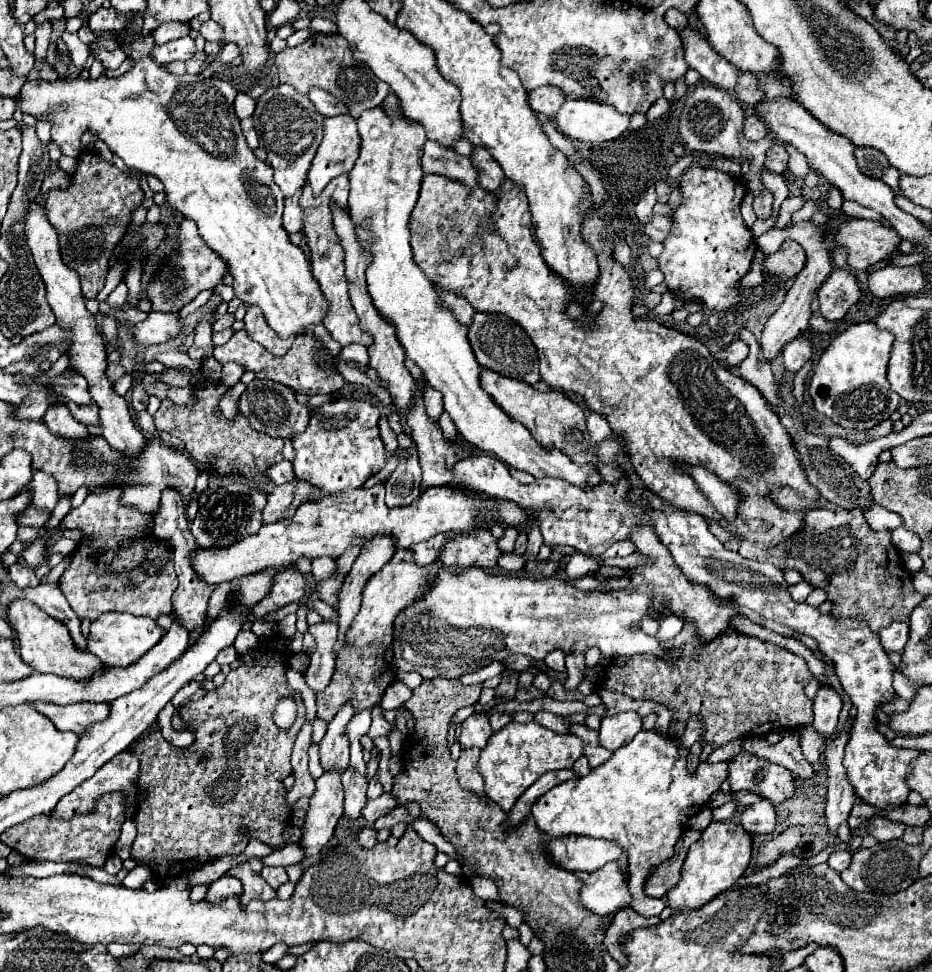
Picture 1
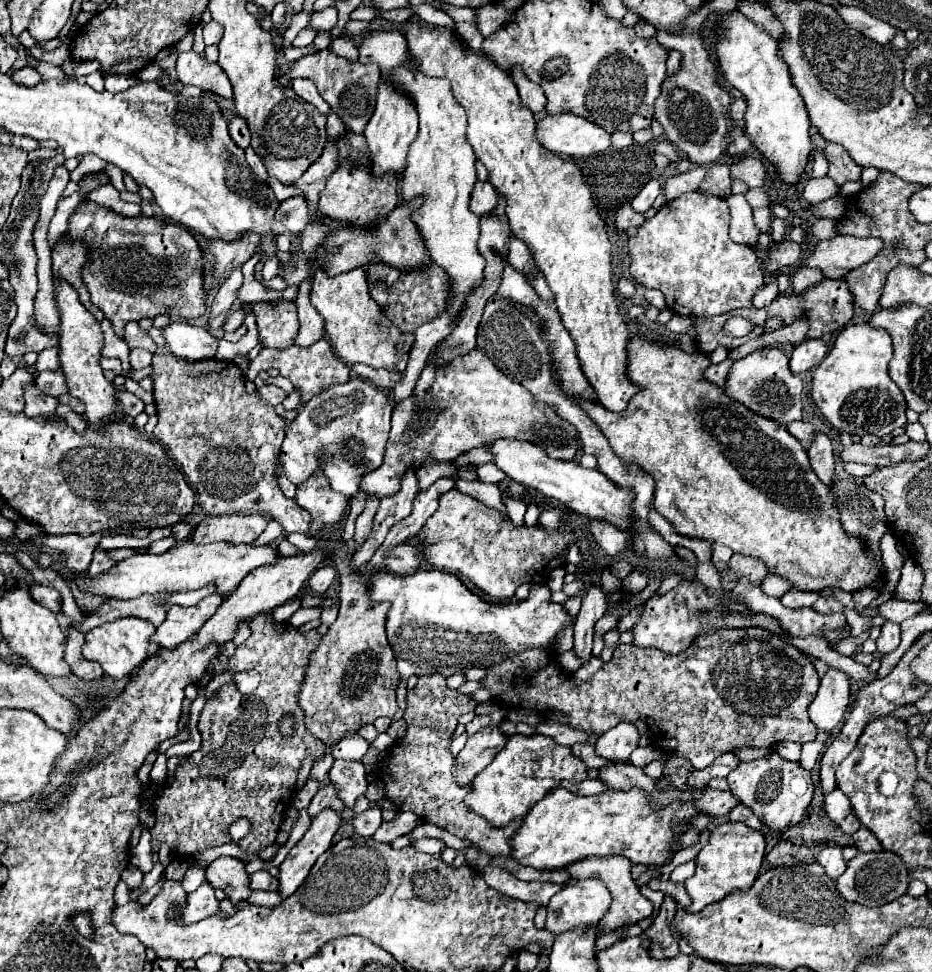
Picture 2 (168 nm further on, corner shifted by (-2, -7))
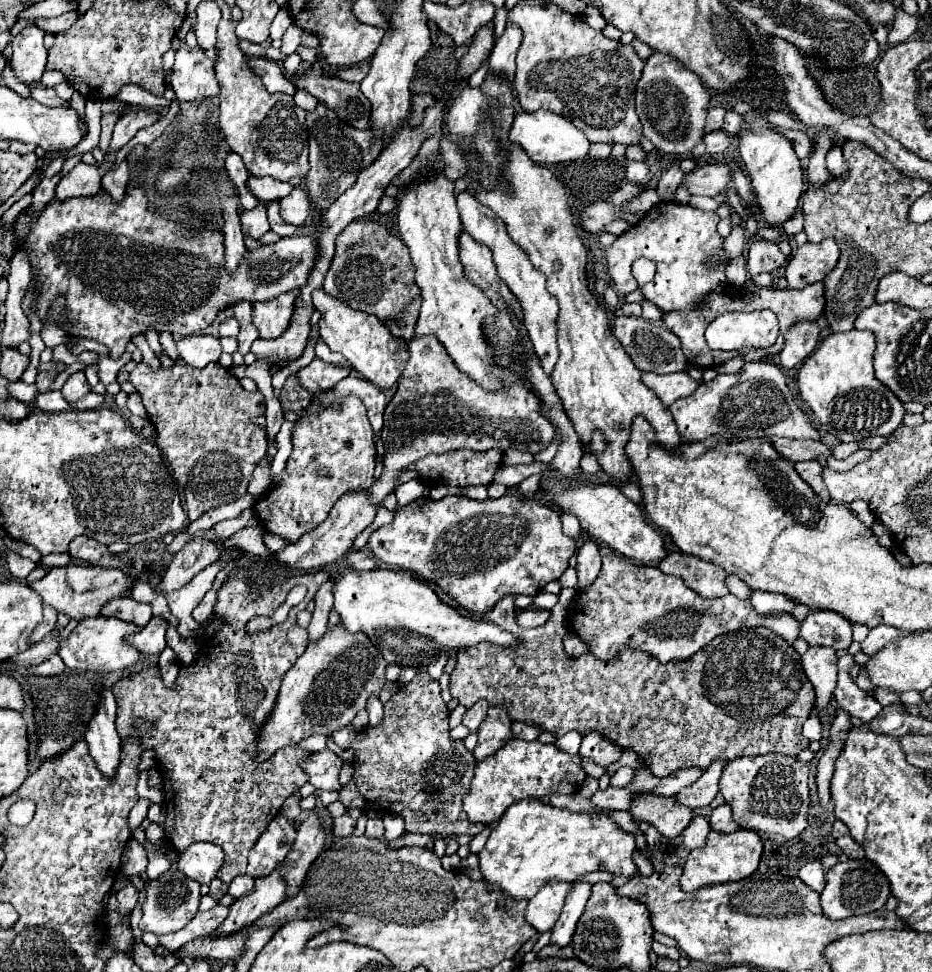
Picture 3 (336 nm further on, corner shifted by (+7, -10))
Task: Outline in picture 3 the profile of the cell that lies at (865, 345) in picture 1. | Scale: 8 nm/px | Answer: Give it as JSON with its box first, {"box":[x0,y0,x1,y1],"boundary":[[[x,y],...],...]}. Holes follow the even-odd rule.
{"box":[799,329,903,443],"boundary":[[[851,329],[847,333],[831,333],[823,339],[815,353],[803,363],[799,371],[799,393],[801,399],[811,407],[815,417],[821,421],[823,429],[831,435],[841,437],[845,443],[861,441],[875,435],[891,435],[903,423],[903,403],[887,389],[873,373],[873,353],[875,353],[875,335],[871,331]]]}

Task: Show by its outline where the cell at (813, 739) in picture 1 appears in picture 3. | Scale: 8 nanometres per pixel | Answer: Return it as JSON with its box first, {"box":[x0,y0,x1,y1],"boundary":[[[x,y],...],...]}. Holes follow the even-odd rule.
{"box":[803,715,821,741],"boundary":[[[811,715],[805,725],[803,725],[803,737],[807,737],[809,741],[819,741],[821,739],[821,723],[817,719],[817,715]]]}

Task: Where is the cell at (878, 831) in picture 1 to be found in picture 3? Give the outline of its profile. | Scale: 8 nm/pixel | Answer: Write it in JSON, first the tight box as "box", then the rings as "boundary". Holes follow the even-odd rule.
{"box":[835,835,865,859],"boundary":[[[845,835],[845,837],[839,837],[837,841],[835,841],[839,847],[841,847],[841,851],[849,857],[849,859],[863,859],[865,857],[865,853],[863,853],[863,847],[859,847],[849,835]]]}

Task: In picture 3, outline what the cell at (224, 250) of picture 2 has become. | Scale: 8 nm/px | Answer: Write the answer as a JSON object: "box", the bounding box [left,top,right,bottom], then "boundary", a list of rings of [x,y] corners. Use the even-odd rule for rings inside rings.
{"box":[241,205,269,239],"boundary":[[[257,205],[251,211],[241,213],[241,229],[245,235],[249,235],[253,239],[259,239],[261,235],[265,235],[269,231],[267,213],[261,209],[261,205]]]}

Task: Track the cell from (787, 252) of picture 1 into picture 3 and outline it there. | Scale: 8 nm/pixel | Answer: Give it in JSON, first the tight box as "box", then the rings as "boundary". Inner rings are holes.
{"box":[747,241,787,275],"boundary":[[[755,241],[755,243],[749,245],[747,269],[749,269],[751,275],[773,273],[785,261],[787,261],[787,257],[781,253],[781,249],[777,247],[777,243],[771,243],[771,241]]]}

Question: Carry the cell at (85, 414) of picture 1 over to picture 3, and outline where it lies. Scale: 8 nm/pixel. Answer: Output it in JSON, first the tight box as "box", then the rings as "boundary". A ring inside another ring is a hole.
{"box":[35,391,71,413],"boundary":[[[51,391],[51,393],[41,393],[37,395],[35,399],[35,405],[45,411],[45,413],[59,413],[59,411],[69,411],[71,405],[65,401],[63,393],[57,393],[57,391]]]}

